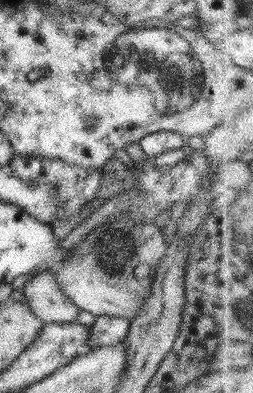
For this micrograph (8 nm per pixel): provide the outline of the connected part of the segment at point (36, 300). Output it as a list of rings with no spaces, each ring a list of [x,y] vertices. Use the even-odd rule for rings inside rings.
[[[48,270],[27,281],[22,292],[32,312],[44,323],[72,323],[81,311]]]

